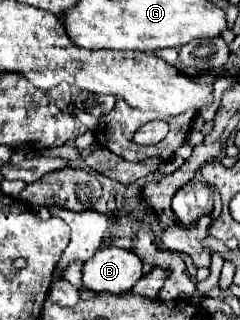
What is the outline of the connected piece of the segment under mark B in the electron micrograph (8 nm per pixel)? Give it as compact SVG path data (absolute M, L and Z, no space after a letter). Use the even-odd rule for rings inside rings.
M103 247L83 265L83 285L91 291L119 295L141 279L141 267L143 263L131 251Z

